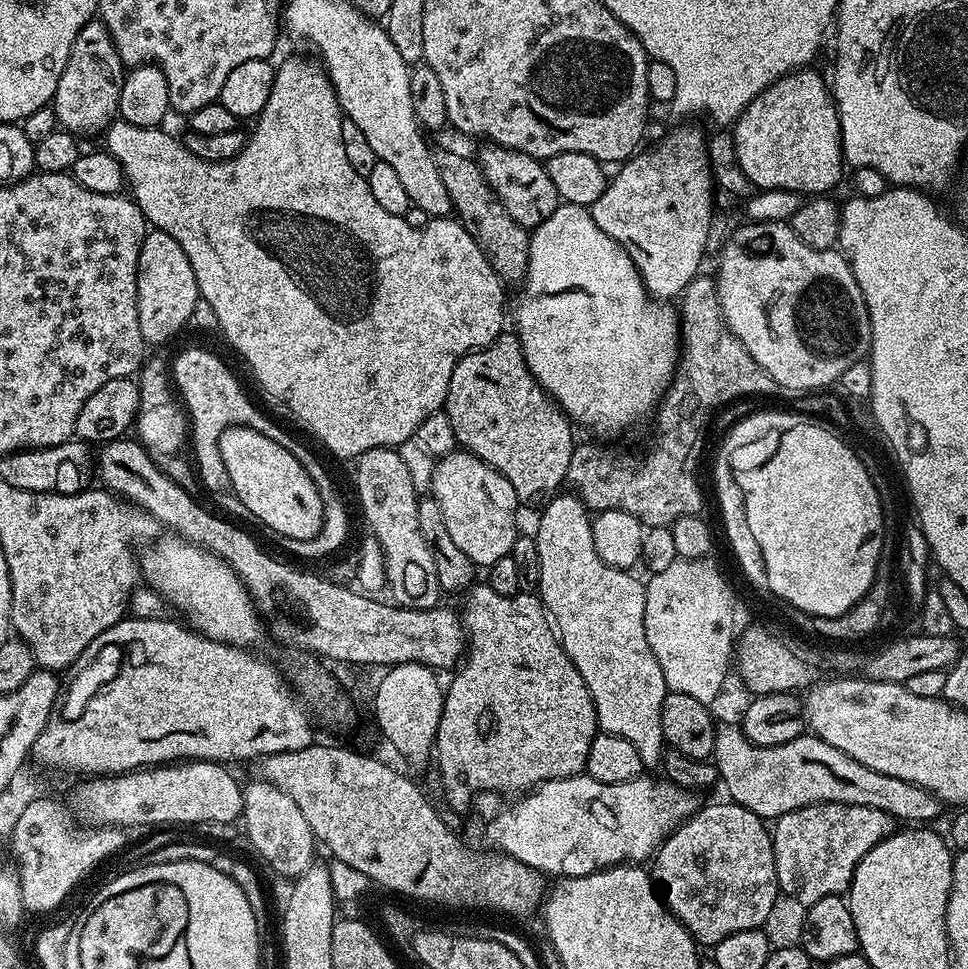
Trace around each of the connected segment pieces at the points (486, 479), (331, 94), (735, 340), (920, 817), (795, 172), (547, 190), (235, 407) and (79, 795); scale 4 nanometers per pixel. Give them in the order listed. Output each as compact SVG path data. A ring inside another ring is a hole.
M457 450L435 461L430 496L438 502L442 518L446 518L446 527L462 554L477 566L492 564L488 568L486 583L503 596L514 596L521 591L518 569L509 554L518 535L518 501L514 486L473 452Z
M292 56L289 60L284 60L278 64L276 68L276 77L274 78L274 86L270 98L266 102L266 106L260 111L260 115L255 117L254 124L256 129L244 141L244 148L238 155L229 160L222 162L210 162L198 158L194 154L190 154L190 150L184 145L183 139L171 136L168 132L163 132L163 127L157 126L147 128L146 126L134 126L130 122L122 119L115 119L108 125L103 133L103 147L110 153L114 159L120 163L121 170L124 171L124 179L126 181L127 191L130 193L131 199L142 210L144 219L148 221L153 229L170 234L170 238L174 238L174 242L178 242L178 246L182 246L182 250L186 250L186 258L190 258L190 270L194 270L194 278L198 282L198 290L200 298L210 302L211 308L214 309L218 318L218 329L224 332L226 339L232 343L232 348L248 363L250 371L256 375L256 380L273 396L276 400L281 400L290 411L296 415L296 420L309 432L312 436L317 436L330 451L336 456L341 456L349 462L355 461L357 457L364 451L374 450L375 448L393 448L406 442L407 439L415 437L418 426L422 426L422 422L426 422L426 418L430 418L430 414L441 411L444 406L444 399L448 397L448 387L450 386L450 374L454 374L454 366L461 360L467 352L476 352L480 348L485 348L488 344L494 343L500 333L505 331L504 324L504 288L505 285L500 279L500 275L492 269L492 263L486 258L486 254L478 246L478 242L467 232L456 218L432 218L427 224L423 224L420 228L410 226L410 222L404 220L403 215L395 216L390 214L390 210L385 210L377 200L374 194L370 194L370 186L368 181L362 174L358 174L358 170L354 170L354 166L350 166L350 161L346 159L346 149L342 147L342 122L345 117L340 110L340 103L336 101L336 91L333 90L332 84L328 81L328 74L323 67L315 59L303 60L300 56Z
M698 274L683 290L678 304L680 317L680 363L676 373L672 375L672 384L659 402L654 413L656 419L656 437L648 448L648 453L641 460L632 456L616 456L611 460L596 444L577 443L570 454L567 487L580 501L586 505L589 513L595 514L606 510L626 510L626 514L634 514L641 524L648 528L670 526L678 518L697 515L704 504L704 496L700 493L700 484L692 471L696 468L696 460L692 455L696 452L696 443L704 432L704 423L709 423L714 410L728 403L729 400L759 397L759 392L777 391L778 386L754 358L742 346L740 339L728 328L724 320L722 306L718 298L715 279L711 275Z
M724 726L715 736L715 750L712 755L713 764L719 771L720 780L725 784L729 799L740 804L752 813L756 813L763 820L775 820L782 814L790 813L794 809L804 808L806 805L835 803L846 805L864 805L871 809L879 809L890 814L897 821L904 820L906 824L924 824L934 821L941 815L942 804L936 796L917 784L906 782L905 779L894 778L867 767L856 759L850 759L844 752L817 736L801 734L796 739L784 743L782 746L760 748L746 738L744 732L736 726Z
M805 66L795 72L788 72L778 78L762 94L758 94L748 103L744 113L734 125L736 153L746 178L756 184L757 189L786 190L789 194L828 194L840 180L846 169L846 148L840 134L840 111L830 91L830 84L811 67Z
M484 146L479 149L478 163L488 179L488 185L496 190L496 197L506 206L510 218L514 218L523 228L538 227L543 220L550 218L562 201L554 182L550 182L547 167L534 156L527 156L509 148Z
M188 348L180 353L172 362L173 383L179 392L185 411L189 417L190 446L196 465L196 473L201 485L212 492L228 492L231 484L226 470L208 462L214 458L204 458L202 451L209 450L214 456L213 445L219 443L220 434L227 428L227 423L235 420L246 420L246 405L250 400L237 378L232 374L227 364L214 353L202 348Z
M197 760L195 762L172 762L167 766L153 766L150 768L142 768L134 772L126 772L123 774L104 774L99 777L97 784L80 784L76 788L76 793L72 796L71 807L74 809L74 816L77 821L83 822L88 826L115 826L125 830L131 828L140 828L143 824L208 824L213 820L216 824L228 824L231 820L239 821L243 813L242 784L235 780L230 773L227 772L225 765L220 762L209 762L206 760Z

